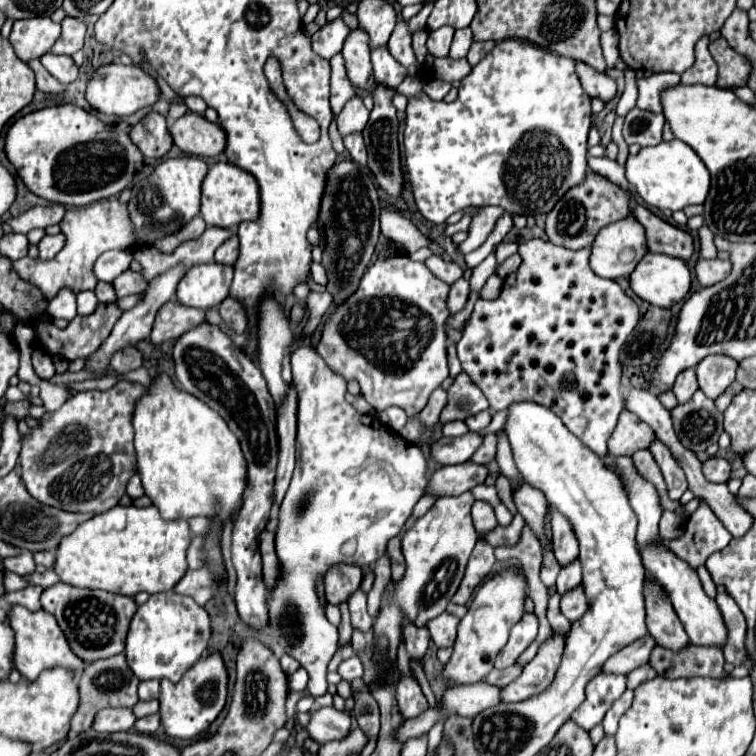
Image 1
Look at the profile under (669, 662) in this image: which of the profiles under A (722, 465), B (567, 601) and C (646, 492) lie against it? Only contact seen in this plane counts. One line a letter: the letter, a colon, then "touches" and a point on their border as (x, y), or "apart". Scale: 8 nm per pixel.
A: apart
B: apart
C: touches (705, 645)

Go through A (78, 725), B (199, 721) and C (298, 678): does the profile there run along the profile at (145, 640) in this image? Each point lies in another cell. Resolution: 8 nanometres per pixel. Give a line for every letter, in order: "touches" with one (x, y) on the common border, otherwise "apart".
A: touches (130, 668)
B: touches (185, 671)
C: apart

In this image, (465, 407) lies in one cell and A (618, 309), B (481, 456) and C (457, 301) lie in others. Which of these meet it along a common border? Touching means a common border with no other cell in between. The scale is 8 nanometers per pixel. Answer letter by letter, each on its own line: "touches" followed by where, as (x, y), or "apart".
A: touches (478, 387)
B: apart
C: apart

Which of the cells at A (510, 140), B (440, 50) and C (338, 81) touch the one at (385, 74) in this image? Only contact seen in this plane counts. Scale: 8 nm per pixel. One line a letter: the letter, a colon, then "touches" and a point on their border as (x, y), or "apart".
A: touches (400, 82)
B: apart
C: apart

